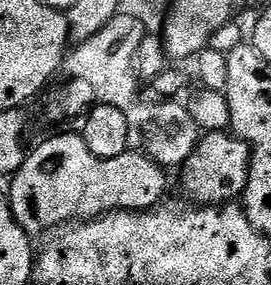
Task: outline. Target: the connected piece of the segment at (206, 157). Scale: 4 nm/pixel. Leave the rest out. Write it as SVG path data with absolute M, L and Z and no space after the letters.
M233 132L206 133L194 153L181 166L182 185L194 193L198 205L228 205L237 202L246 189L250 170L250 145Z

